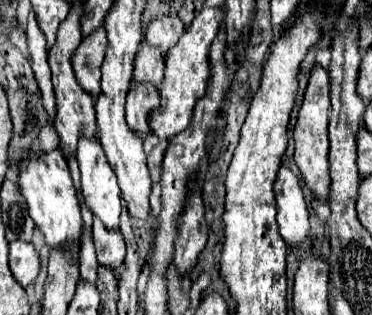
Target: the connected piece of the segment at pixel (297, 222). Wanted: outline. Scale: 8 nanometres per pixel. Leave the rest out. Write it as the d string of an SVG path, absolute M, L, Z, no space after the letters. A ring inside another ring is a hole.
M280 165L276 181L274 181L274 193L278 203L278 227L284 241L294 247L296 243L304 241L310 231L308 223L308 207L304 201L304 193L300 187L298 177L284 165Z

